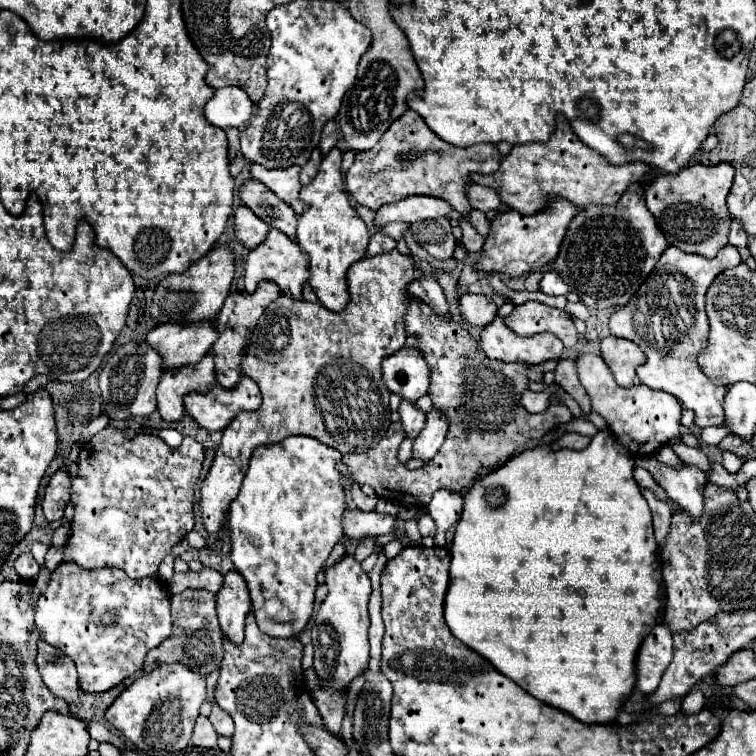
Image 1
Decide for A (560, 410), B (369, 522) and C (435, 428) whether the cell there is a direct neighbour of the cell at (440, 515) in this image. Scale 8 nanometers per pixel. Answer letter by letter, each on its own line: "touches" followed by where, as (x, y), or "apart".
A: touches (441, 488)
B: apart
C: apart

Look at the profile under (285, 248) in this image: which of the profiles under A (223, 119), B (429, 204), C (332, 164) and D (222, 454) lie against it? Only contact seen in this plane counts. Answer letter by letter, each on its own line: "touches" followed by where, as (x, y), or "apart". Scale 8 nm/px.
A: apart
B: apart
C: touches (307, 259)
D: touches (290, 295)

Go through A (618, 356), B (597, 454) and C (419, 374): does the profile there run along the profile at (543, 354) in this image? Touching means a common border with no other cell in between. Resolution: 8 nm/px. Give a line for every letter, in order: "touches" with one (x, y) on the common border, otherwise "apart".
A: apart
B: apart
C: apart

